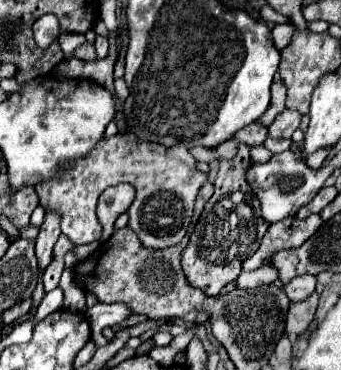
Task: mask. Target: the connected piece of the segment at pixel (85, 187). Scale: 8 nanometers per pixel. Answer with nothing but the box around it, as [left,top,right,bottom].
[35,133,209,249]

